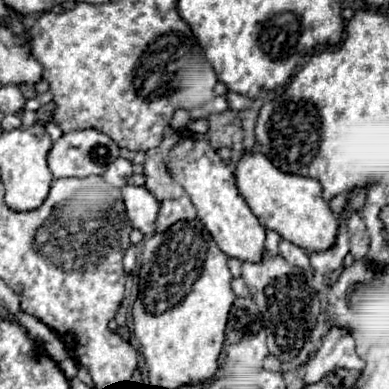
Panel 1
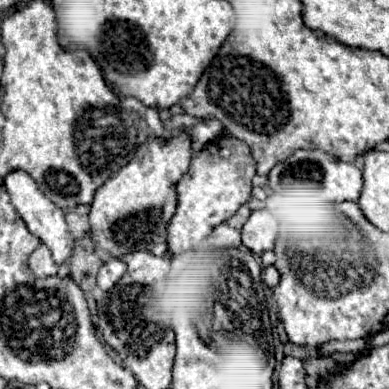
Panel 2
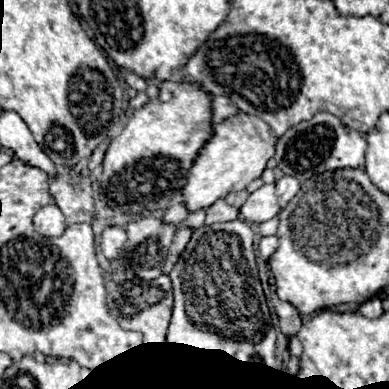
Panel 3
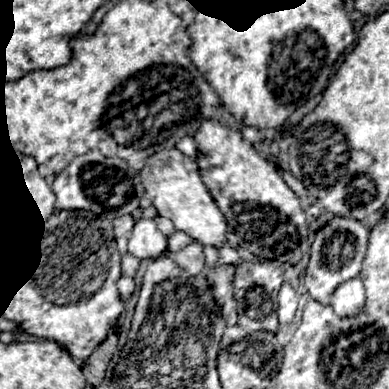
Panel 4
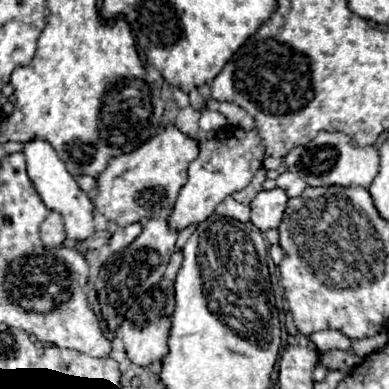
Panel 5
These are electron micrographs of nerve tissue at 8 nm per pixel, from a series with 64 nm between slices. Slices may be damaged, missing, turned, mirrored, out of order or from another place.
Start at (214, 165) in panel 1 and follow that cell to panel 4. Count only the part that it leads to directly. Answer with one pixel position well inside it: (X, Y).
(174, 189)

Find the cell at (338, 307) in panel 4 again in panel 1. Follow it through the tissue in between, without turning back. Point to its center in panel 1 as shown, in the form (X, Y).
(358, 238)

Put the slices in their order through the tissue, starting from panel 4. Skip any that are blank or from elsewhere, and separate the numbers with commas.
4, 3, 2, 5, 1

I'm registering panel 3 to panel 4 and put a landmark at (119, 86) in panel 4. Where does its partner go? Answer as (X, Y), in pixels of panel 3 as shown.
(292, 47)

